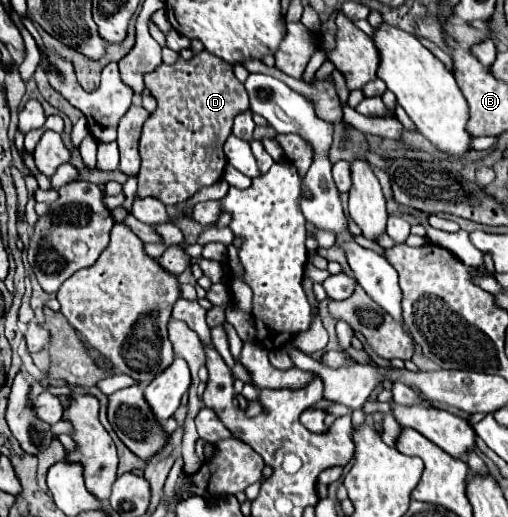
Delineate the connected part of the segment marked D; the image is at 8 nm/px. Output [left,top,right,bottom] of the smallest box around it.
[135,50,249,204]

